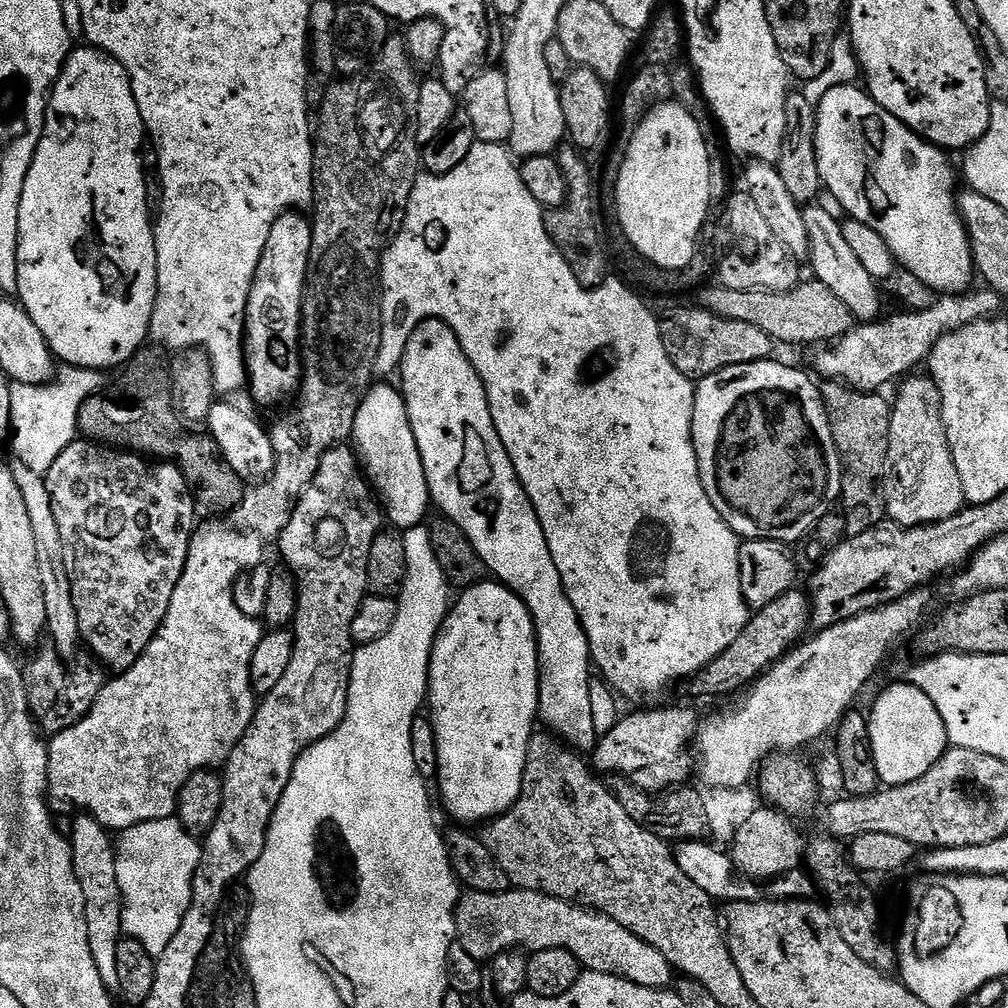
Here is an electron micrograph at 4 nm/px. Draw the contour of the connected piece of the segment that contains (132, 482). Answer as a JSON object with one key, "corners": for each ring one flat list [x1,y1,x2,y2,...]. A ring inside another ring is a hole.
{"corners":[[77,438,58,454,58,458,50,466,46,474,48,481,48,493,54,510,54,518,58,522,58,534,62,534,62,550,66,570,70,574,70,590,74,598,74,610,78,610,78,626,80,627,80,639,89,648,91,655,104,665,105,669,119,674,124,672,150,646,150,642,158,634,162,622,166,618,166,610,170,610,170,598,174,598,174,586,178,586,178,578,182,578,182,570,188,561,188,547,192,545,194,529,197,527,196,512,198,513,198,501,188,484,187,478,175,464,167,462,149,462,139,454,133,454,128,450,113,450,99,442,93,442,87,438]]}

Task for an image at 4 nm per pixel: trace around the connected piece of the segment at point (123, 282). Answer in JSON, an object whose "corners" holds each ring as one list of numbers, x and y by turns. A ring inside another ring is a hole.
{"corners":[[73,47,68,61,60,72,60,77,52,85,48,98,48,113,44,116,42,138,36,147,26,182,22,186,22,202,18,206,18,290,16,296,21,308,30,314,34,326,42,330,49,350,57,361,73,368,95,368,97,370,119,369,132,359,139,348,145,347,150,333,148,327,156,305,158,286,158,258,156,257,156,233,154,220,148,206,148,181,144,172,144,160,140,157,140,147,146,144,146,133,138,102,126,70,110,54,101,48]]}

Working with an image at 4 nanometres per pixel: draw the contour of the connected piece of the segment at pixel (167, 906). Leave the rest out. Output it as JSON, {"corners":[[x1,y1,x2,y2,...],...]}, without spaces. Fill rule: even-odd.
{"corners":[[179,819,151,820,125,828,115,841,116,868,121,872,120,894,127,905,122,932,125,937,142,942,154,958,166,950,188,909,186,886,191,885,192,869,200,860,201,841],[156,896,156,901,148,900],[144,904,144,912,136,908]]}

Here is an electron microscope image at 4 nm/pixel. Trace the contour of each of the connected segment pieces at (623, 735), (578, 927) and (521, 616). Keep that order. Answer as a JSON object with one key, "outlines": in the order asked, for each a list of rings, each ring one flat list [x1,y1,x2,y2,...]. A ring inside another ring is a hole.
{"outlines":[[[652,708,649,712,621,715,614,730,597,739,590,760,600,774,619,774,643,792,666,792,689,783,694,776,694,756,690,745,698,731,692,708]],[[525,888,507,892,465,891,456,903,456,940,466,950,466,954,481,962,491,962,498,954,513,950,527,950,533,953,551,948,565,948,570,950,570,954,574,954,581,969,590,972,626,978,638,986,647,988,667,989,673,983,674,969,662,954,662,950,655,948,650,942,642,942,638,934,614,922,614,918,594,912,590,908,581,908,579,904,568,904,564,900,541,892,531,892]],[[485,582,475,584,472,588,463,589,455,597,454,603,448,609,448,617,444,619,444,625,436,634,436,641,432,647,432,661,428,667,428,695,427,707,432,707,430,721,433,726,434,738,437,744,437,772,435,779,440,780,440,796,448,807,448,812,456,820,461,820,461,825,479,825,481,822,496,819,504,812,509,812,514,802,520,796,522,790,522,778,526,770,526,754,528,744,533,738,534,729,538,724,540,711,540,667,538,666,538,650,536,649,536,627,532,621,532,615,528,613,527,606,515,596,510,589,499,582]]]}

